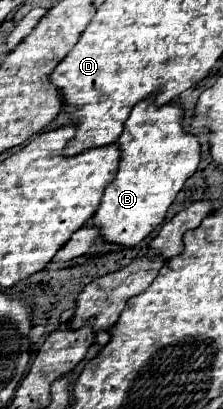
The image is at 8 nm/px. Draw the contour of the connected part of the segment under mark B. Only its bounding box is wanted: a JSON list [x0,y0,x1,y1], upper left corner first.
[93,96,199,246]

